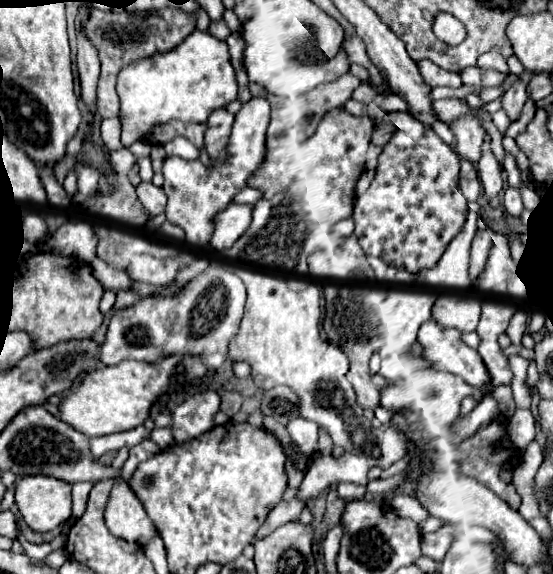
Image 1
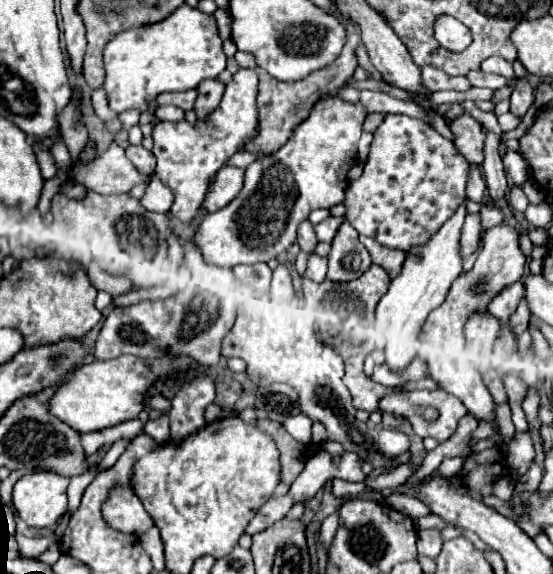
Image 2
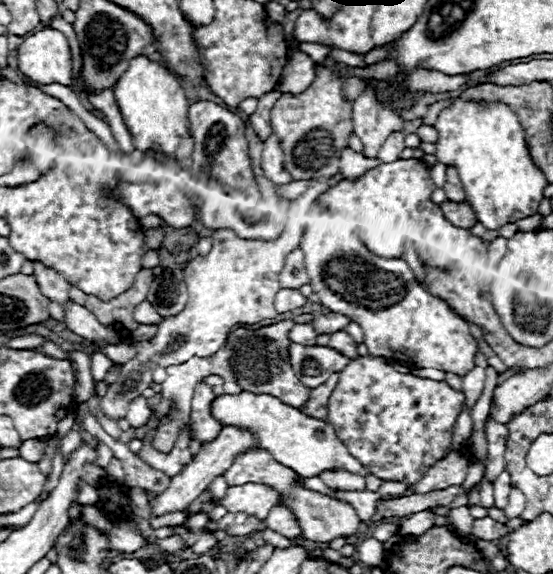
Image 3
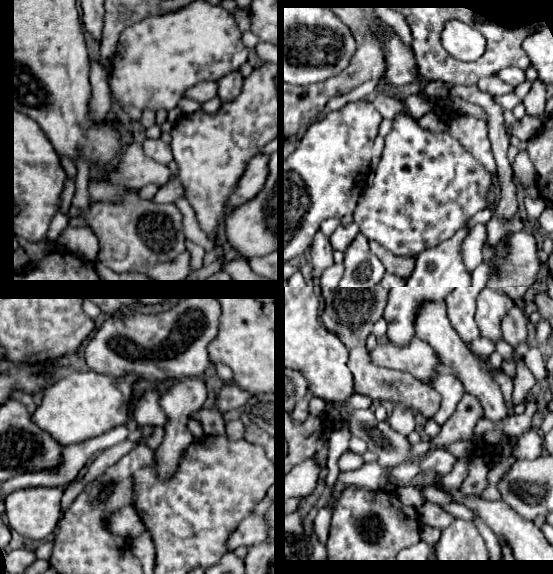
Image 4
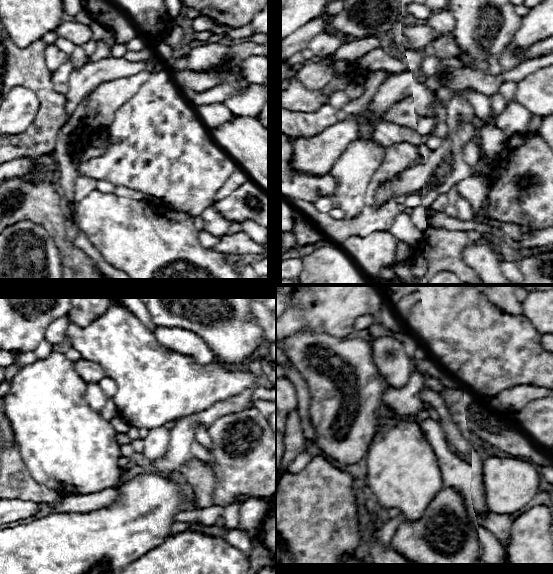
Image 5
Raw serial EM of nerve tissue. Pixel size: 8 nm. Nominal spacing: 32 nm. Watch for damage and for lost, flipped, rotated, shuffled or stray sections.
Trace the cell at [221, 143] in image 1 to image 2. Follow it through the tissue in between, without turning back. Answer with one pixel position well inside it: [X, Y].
[209, 93]

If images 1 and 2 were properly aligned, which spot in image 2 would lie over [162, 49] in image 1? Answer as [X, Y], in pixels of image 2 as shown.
[149, 24]

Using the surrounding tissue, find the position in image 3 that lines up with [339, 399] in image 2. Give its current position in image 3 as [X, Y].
[174, 352]

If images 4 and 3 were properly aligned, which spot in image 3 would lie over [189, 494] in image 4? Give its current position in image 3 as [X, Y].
[81, 216]

